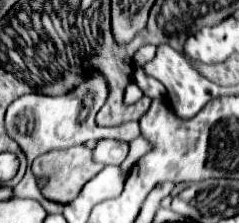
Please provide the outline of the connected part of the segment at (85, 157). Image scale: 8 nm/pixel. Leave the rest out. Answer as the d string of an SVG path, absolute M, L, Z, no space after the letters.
M75 145L69 149L53 149L39 155L31 165L37 177L47 175L49 185L43 189L43 195L55 203L71 203L83 185L93 179L103 167L91 161L91 149Z

